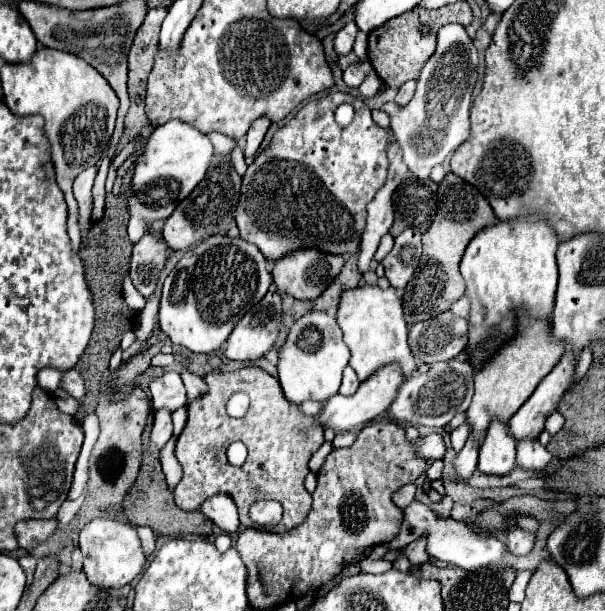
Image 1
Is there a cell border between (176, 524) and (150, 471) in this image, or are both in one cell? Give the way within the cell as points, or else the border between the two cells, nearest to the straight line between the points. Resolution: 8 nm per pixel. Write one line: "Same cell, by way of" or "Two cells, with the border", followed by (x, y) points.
Same cell, by way of (147, 490)

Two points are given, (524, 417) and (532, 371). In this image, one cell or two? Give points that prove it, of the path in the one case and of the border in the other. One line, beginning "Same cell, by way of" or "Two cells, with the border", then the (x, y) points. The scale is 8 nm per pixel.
Two cells, with the border (508, 422), (512, 415), (529, 399), (529, 396), (532, 395), (540, 384), (540, 381), (543, 381), (544, 377), (560, 362), (560, 357), (567, 350)

